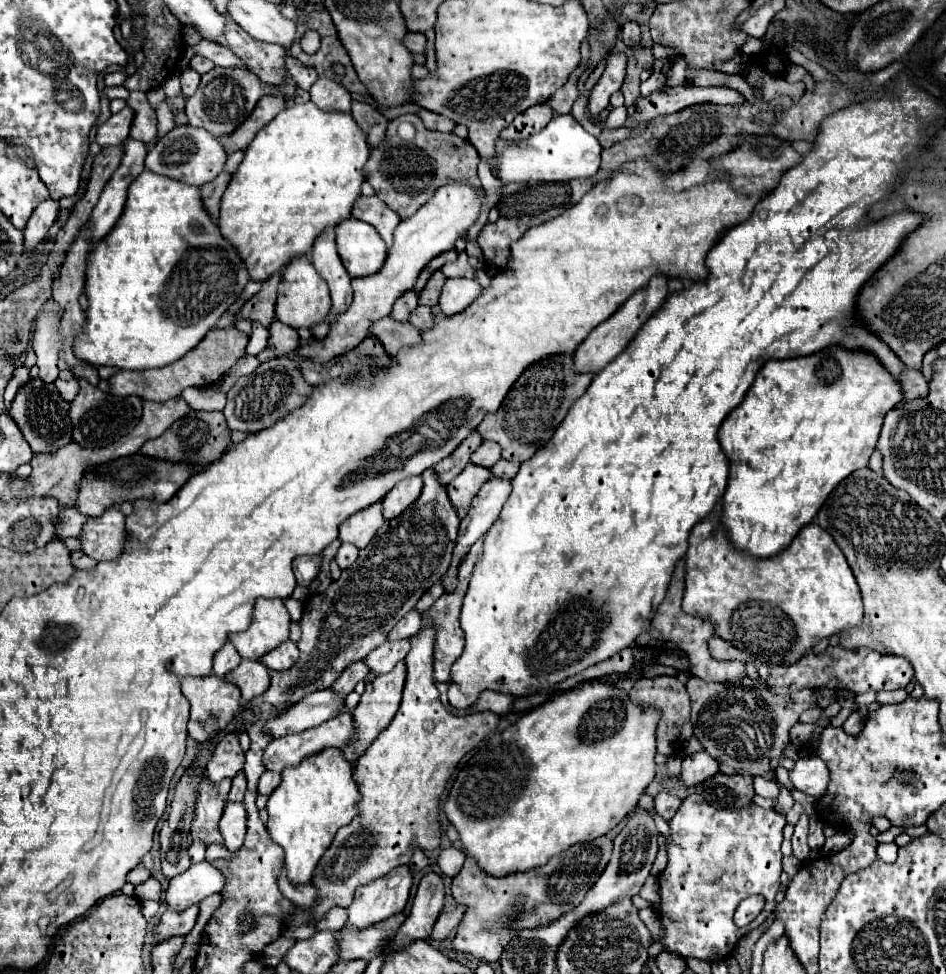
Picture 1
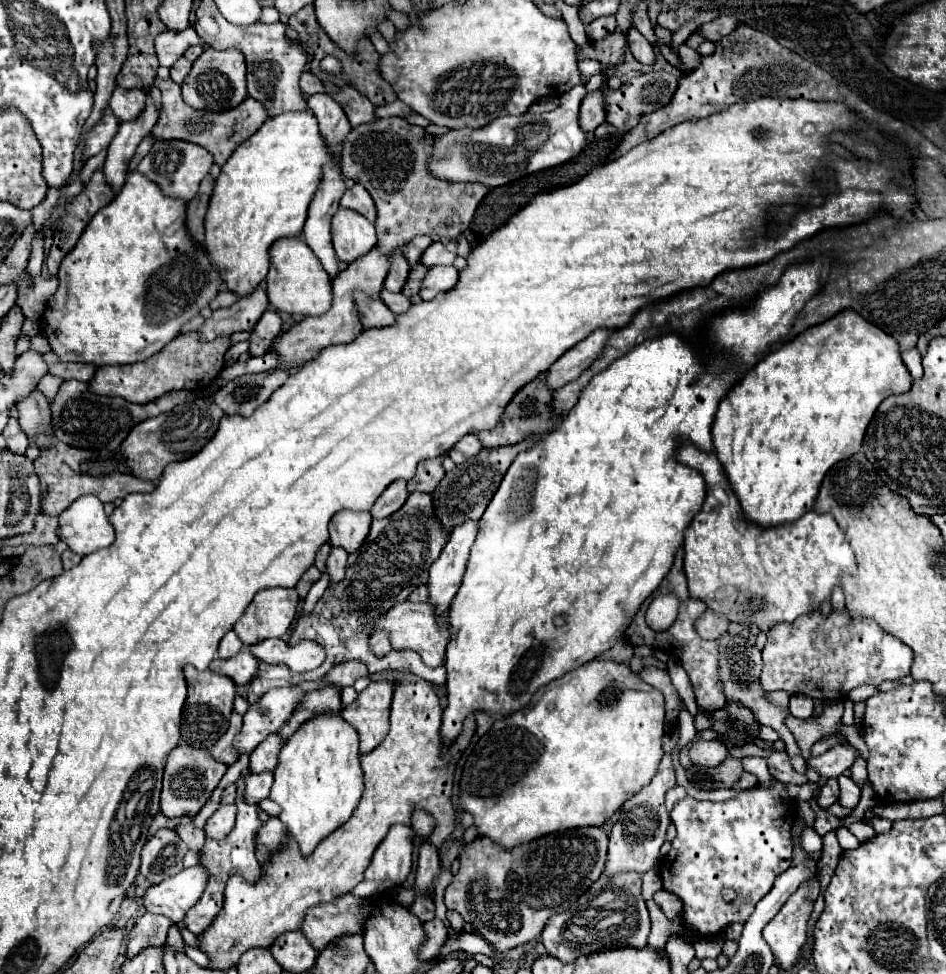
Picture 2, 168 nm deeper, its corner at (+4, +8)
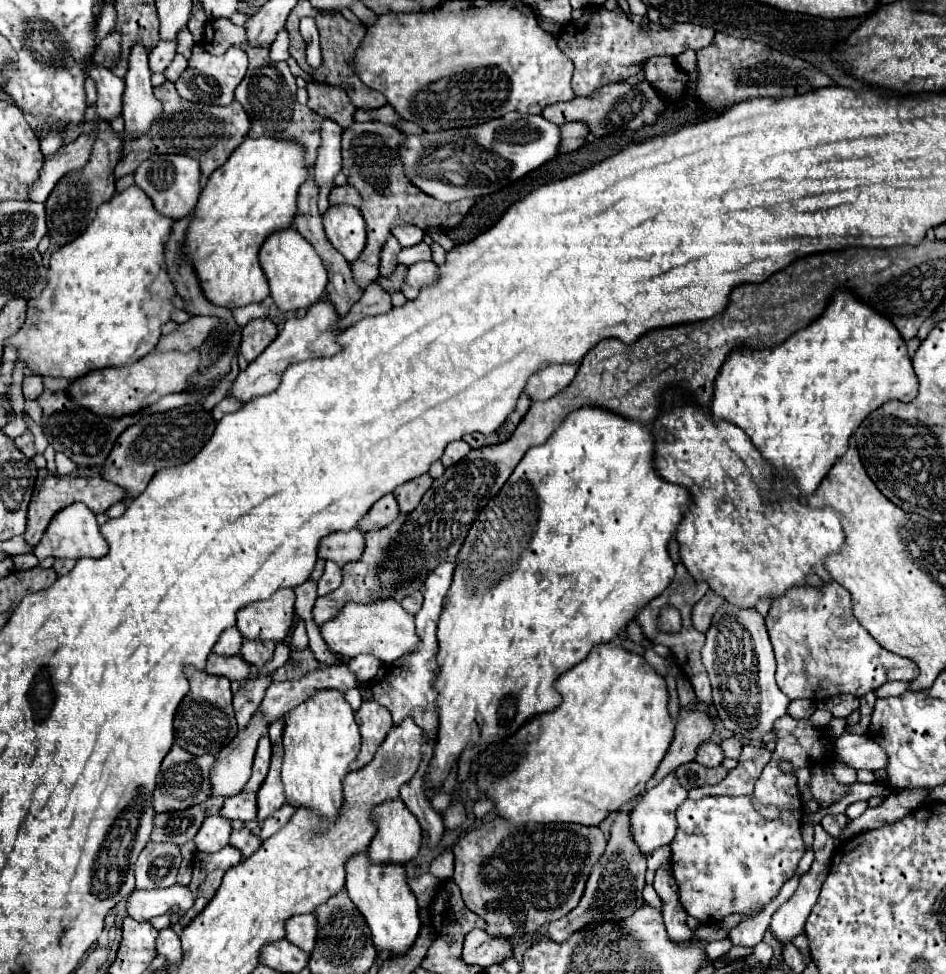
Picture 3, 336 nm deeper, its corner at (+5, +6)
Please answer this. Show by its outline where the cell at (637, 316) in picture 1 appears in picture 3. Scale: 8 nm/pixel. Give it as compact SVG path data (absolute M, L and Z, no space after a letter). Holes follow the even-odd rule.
M553 363L529 379L525 393L533 397L533 401L545 401L563 391L577 375L577 369L579 363Z

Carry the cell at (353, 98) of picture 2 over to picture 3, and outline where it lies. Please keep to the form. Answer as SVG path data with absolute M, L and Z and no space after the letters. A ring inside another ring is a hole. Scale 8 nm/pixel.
M307 83L309 101L307 107L319 113L321 117L329 117L337 121L343 129L353 125L355 105L349 101L349 95L341 87L321 85L321 83Z

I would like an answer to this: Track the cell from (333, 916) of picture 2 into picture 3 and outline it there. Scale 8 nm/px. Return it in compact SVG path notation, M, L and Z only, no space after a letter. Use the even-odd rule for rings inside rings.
M315 913L293 915L287 921L287 939L309 955L317 939L317 915Z

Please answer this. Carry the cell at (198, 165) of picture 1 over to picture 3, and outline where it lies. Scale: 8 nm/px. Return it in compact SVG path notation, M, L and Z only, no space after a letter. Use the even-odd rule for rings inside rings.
M153 155L143 161L135 171L135 185L139 185L151 199L155 209L171 219L181 219L189 215L199 199L201 183L199 183L201 169L197 159L185 155Z

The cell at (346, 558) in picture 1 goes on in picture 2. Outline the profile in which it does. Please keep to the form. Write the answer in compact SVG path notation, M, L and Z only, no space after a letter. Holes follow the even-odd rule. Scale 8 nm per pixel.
M332 547L332 553L328 557L328 565L326 565L326 573L328 573L328 579L330 583L340 583L344 579L344 571L346 571L346 559L348 559L348 553L342 551L340 547Z

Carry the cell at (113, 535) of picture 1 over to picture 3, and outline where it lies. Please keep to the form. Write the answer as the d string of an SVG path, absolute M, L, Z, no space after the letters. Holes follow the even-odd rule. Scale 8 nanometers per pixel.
M73 503L65 509L61 509L53 521L49 523L43 539L39 541L37 549L33 551L37 555L37 559L45 559L45 557L69 557L69 559L83 559L83 557L93 557L99 559L107 553L109 543L105 541L105 537L99 531L95 513L81 503Z

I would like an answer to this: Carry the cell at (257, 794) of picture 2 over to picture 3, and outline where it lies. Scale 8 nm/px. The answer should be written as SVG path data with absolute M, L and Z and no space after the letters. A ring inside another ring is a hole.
M241 791L229 799L225 799L221 815L235 821L257 821L257 795L249 791Z

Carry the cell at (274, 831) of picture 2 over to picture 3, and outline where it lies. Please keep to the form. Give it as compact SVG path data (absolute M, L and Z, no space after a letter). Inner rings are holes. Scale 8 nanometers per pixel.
M241 829L241 831L233 831L233 833L231 833L229 845L241 849L241 853L243 853L245 857L249 857L249 855L253 855L253 853L259 849L261 839L259 839L257 835L253 835L249 829Z

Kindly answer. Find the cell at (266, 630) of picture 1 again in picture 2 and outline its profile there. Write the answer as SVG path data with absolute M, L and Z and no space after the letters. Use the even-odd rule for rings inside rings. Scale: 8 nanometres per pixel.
M264 589L258 591L248 605L234 631L244 645L254 645L268 637L282 637L296 619L298 593L296 589Z

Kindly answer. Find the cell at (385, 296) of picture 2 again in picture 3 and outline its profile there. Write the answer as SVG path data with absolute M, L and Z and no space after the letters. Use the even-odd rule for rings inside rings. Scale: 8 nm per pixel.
M373 281L363 297L357 301L357 305L353 305L353 309L349 311L347 317L341 319L341 325L343 327L351 327L353 323L357 323L359 319L363 317L369 317L369 315L381 315L381 313L389 313L393 309L391 305L391 297L385 289L381 289L379 281Z

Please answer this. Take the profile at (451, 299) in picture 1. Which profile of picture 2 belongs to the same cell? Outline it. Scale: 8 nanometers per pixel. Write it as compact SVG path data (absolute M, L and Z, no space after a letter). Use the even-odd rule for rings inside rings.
M438 265L438 267L430 267L424 281L422 281L422 287L420 287L420 297L424 301L430 301L434 299L438 293L442 291L448 291L450 287L454 287L454 283L458 281L458 269L452 267L452 265Z

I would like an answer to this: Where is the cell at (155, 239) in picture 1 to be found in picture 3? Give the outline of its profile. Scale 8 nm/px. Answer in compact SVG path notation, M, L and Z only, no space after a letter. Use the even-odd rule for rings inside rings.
M137 185L117 193L111 201L97 209L97 217L85 229L85 233L51 255L49 283L57 283L53 289L53 301L45 305L39 297L30 299L23 327L9 337L5 345L15 345L19 349L19 359L23 359L37 375L67 379L83 377L95 369L131 365L151 353L161 339L161 327L171 321L171 311L175 309L171 299L177 297L163 257L171 225L173 221L161 217L157 209L153 209L153 201L149 201L149 197L145 197Z

